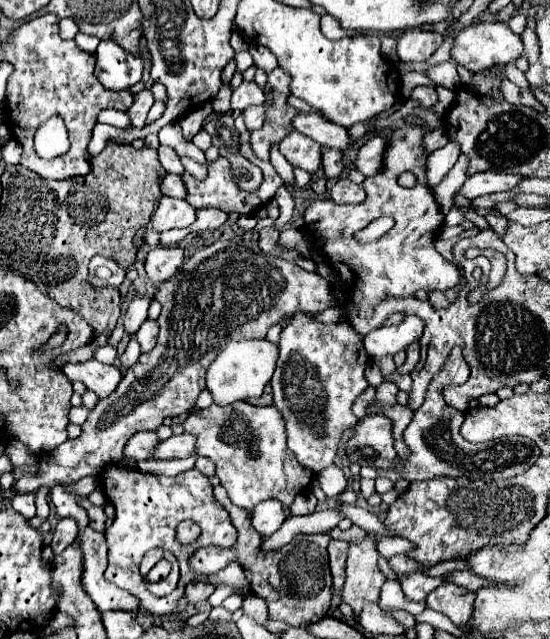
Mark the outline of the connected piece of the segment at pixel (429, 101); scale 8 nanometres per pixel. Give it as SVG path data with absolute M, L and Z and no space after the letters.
M416 87L416 89L410 93L410 99L416 101L416 103L420 103L422 107L430 107L430 105L434 105L434 103L438 101L436 91L434 91L432 87Z

